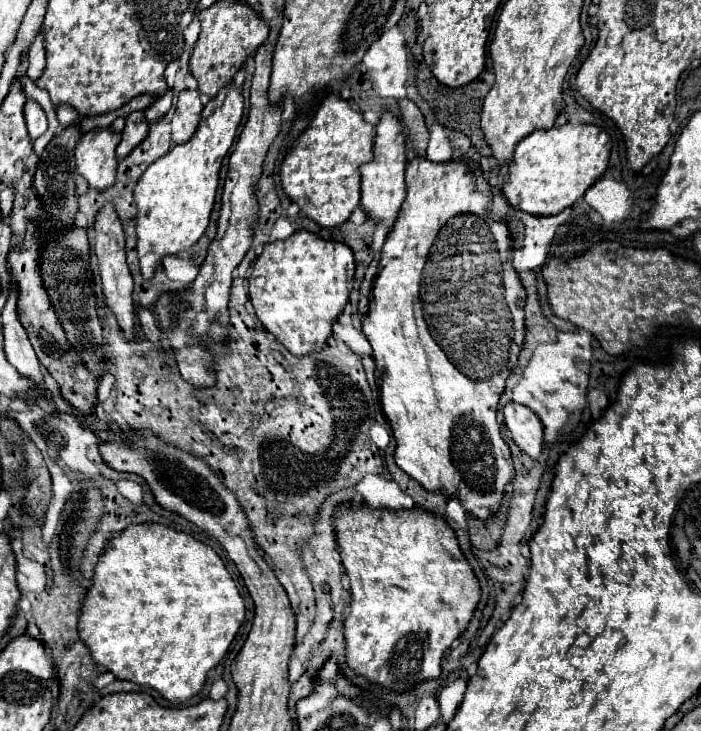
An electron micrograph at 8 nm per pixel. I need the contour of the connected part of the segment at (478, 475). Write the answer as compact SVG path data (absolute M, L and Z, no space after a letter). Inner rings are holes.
M412 159L406 167L406 199L400 207L398 219L392 225L384 247L382 247L382 259L388 261L382 271L378 273L372 289L372 301L370 311L362 321L362 331L366 339L370 341L376 361L376 379L380 389L380 401L384 415L392 427L394 439L396 439L396 453L394 459L402 471L406 471L410 477L414 477L420 485L424 485L428 491L446 491L450 497L458 497L466 509L466 513L472 513L480 519L488 519L492 513L498 511L502 499L504 499L504 487L514 477L514 465L510 457L510 449L506 441L500 435L500 425L496 421L496 407L498 399L504 391L504 383L510 375L510 371L516 367L516 359L520 353L520 343L524 343L524 305L526 305L526 291L520 283L518 273L512 267L512 241L510 231L502 219L498 219L492 213L492 197L490 197L490 185L484 179L482 171L476 165L470 165L466 159L456 159L448 165L430 163L428 159Z

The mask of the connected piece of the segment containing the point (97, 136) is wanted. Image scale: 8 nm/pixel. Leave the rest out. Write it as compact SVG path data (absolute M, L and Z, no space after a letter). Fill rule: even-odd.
M110 127L92 129L80 139L80 143L76 147L76 169L90 183L90 187L106 189L114 183L116 165L118 165L118 159L116 159L116 145L118 143L120 143L120 133L114 133Z

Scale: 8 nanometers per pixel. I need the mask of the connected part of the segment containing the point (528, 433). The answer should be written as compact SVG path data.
M508 403L504 405L504 421L506 427L512 431L514 443L530 457L540 457L544 443L544 425L538 415L524 405Z

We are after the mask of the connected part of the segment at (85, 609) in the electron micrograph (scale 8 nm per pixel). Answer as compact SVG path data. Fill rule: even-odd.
M138 523L112 537L98 555L92 587L80 607L78 635L90 649L90 657L116 679L148 685L166 701L182 703L202 689L208 671L226 655L244 613L236 583L212 547L160 523Z

